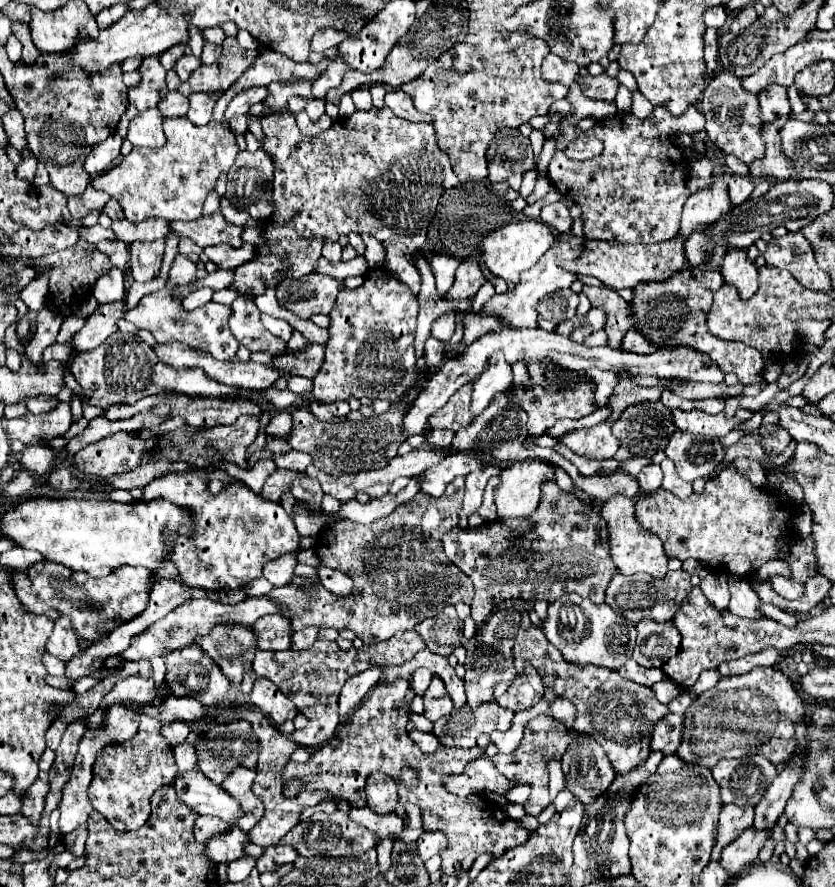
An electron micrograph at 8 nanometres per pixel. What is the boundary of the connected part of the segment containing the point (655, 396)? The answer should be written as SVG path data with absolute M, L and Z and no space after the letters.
M620 374L620 382L618 386L614 388L614 394L610 396L608 404L612 406L612 416L610 416L610 422L614 422L618 418L618 414L622 414L626 410L626 406L630 404L638 404L638 402L656 402L660 400L660 392L662 388L644 388L644 386L638 386L630 380L630 374Z

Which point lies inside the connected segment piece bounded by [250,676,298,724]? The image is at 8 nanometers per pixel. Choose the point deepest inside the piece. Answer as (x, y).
(265, 695)

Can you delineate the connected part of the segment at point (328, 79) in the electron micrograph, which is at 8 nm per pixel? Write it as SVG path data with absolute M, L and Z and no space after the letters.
M334 60L334 62L328 66L328 70L326 70L326 72L318 78L318 82L314 84L314 96L320 98L320 100L324 100L326 90L328 90L328 88L336 88L336 86L340 86L344 74L350 72L350 70L354 70L354 68L350 68L350 66L344 64L344 62Z

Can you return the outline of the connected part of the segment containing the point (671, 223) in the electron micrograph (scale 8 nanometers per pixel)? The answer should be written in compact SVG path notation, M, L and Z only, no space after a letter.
M656 106L654 114L646 120L624 112L602 118L588 134L602 140L604 152L584 162L570 160L564 154L574 138L574 126L560 130L558 120L558 114L550 114L550 122L544 128L544 134L554 136L558 144L558 152L548 166L548 178L564 198L570 198L582 208L586 238L616 240L623 244L650 244L674 238L680 228L682 206L690 196L686 184L690 166L684 152L668 139L672 134L692 134L704 128L704 118L696 106L690 106L690 110L678 118L666 112L664 106Z

